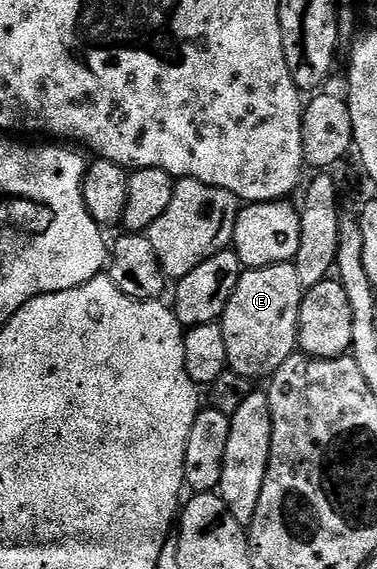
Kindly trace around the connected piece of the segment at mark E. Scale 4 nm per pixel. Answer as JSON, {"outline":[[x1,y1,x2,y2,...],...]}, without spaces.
{"outline":[[295,264,266,266,241,272,238,287,226,303,224,316,218,324,226,339,229,370,243,377,267,379,292,353,297,352,300,304,306,290,298,283]]}

